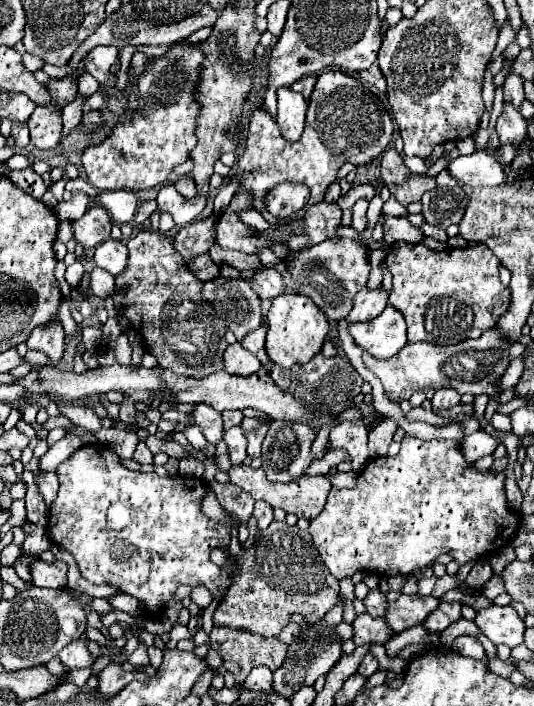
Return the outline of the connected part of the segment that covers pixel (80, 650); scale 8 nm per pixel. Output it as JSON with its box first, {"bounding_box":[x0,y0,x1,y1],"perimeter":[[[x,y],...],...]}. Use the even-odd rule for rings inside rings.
{"bounding_box":[60,640,96,670],"perimeter":[[[86,640],[70,642],[68,646],[64,646],[64,650],[60,652],[60,658],[62,658],[62,664],[70,670],[72,668],[88,668],[96,660],[96,656],[92,656],[86,648]]]}

